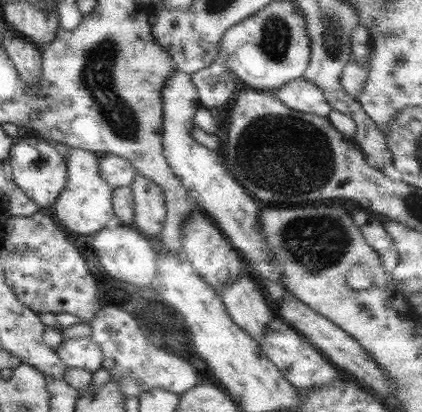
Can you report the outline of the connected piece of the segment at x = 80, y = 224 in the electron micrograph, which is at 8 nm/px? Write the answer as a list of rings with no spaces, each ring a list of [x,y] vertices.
[[[67,147],[63,149],[62,156],[66,158],[67,181],[54,204],[54,218],[64,226],[64,230],[76,234],[94,234],[106,224],[115,224],[111,199],[114,186],[101,177],[98,154],[88,149]]]

